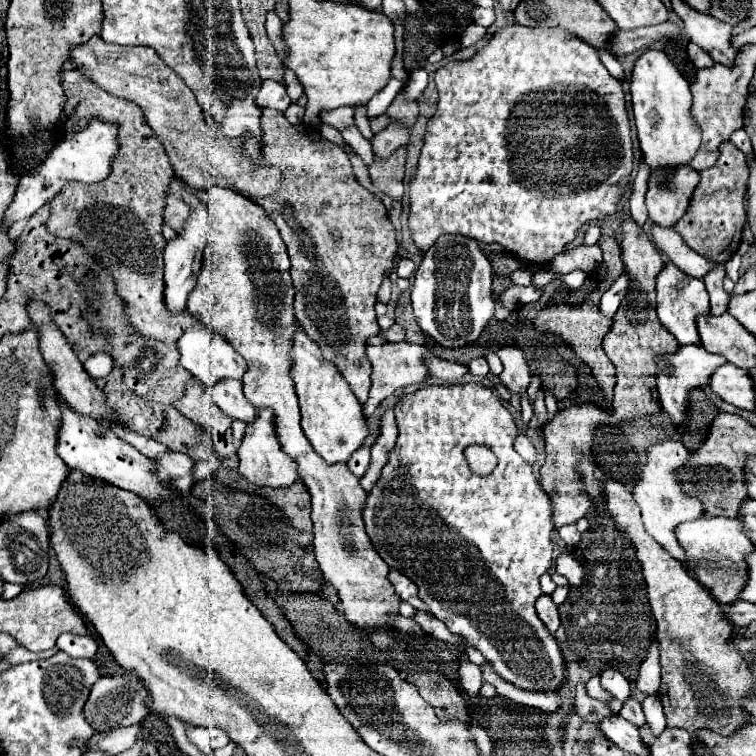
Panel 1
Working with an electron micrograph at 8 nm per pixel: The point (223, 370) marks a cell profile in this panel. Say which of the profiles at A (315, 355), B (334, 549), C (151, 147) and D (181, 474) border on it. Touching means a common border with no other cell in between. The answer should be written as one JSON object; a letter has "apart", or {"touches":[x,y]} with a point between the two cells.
{"A":"apart","B":{"touches":[229,343]},"C":{"touches":[185,331]},"D":"apart"}

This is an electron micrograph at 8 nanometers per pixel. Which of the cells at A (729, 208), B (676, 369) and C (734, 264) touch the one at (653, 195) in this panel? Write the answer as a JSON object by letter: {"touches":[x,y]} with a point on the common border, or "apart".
{"A":{"touches":[689,200]},"B":"apart","C":"apart"}

